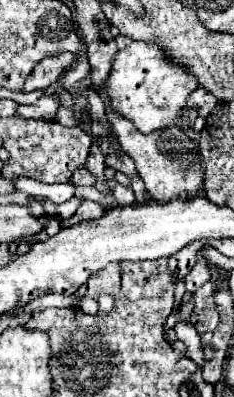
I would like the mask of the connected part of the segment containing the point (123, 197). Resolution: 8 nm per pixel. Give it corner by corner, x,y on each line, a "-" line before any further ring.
116,184
116,186
114,186
114,190
112,190
112,194
114,194
114,198
118,200
118,204
120,204
120,206
124,206
124,204
134,204
134,202
136,202
134,192
132,192
132,188
130,188
130,186

